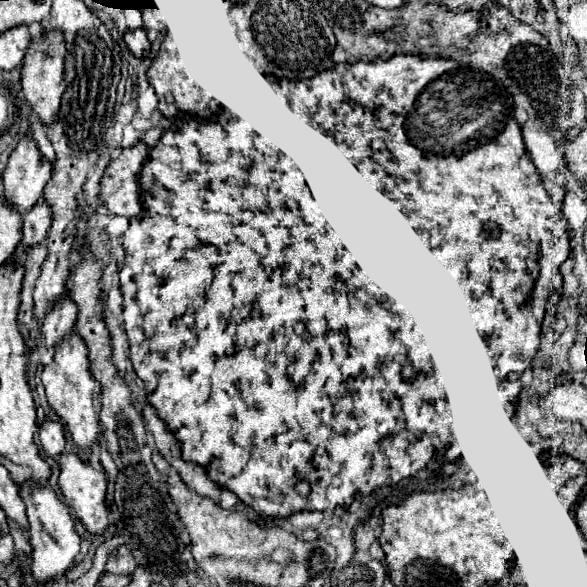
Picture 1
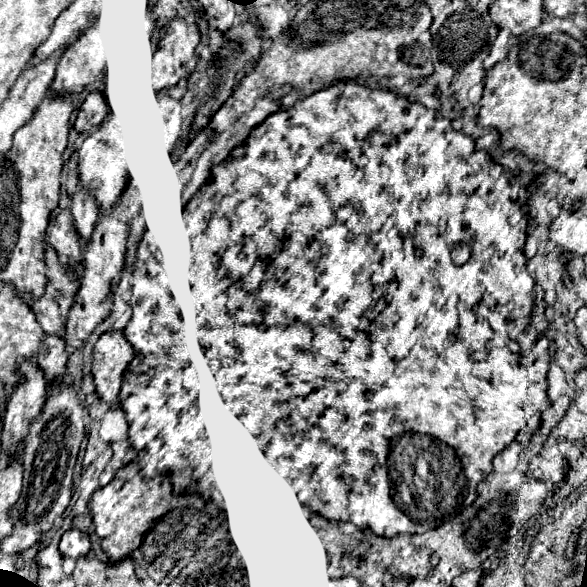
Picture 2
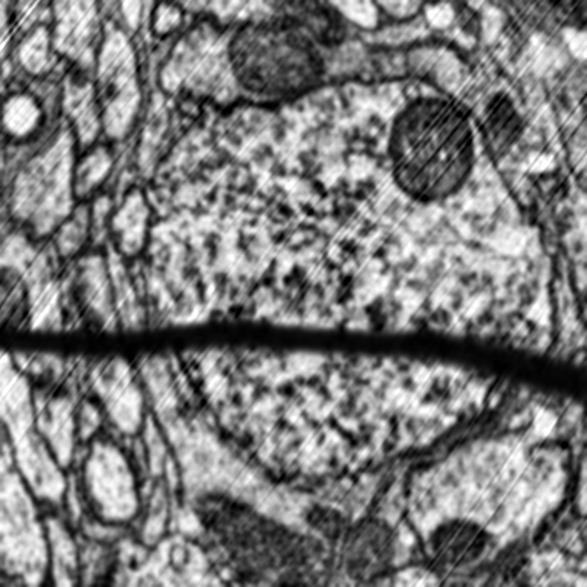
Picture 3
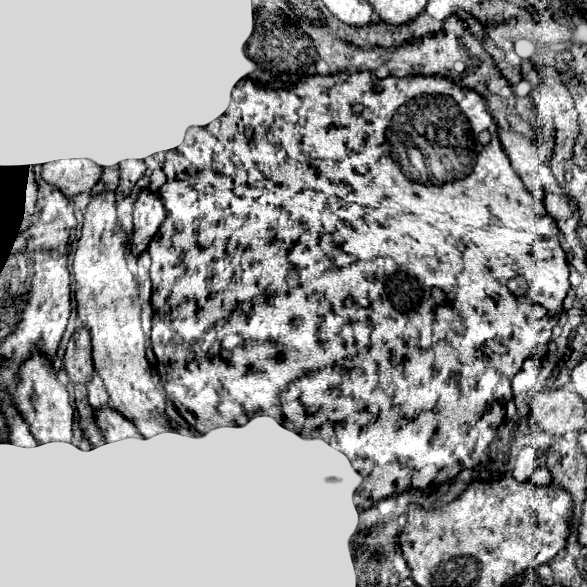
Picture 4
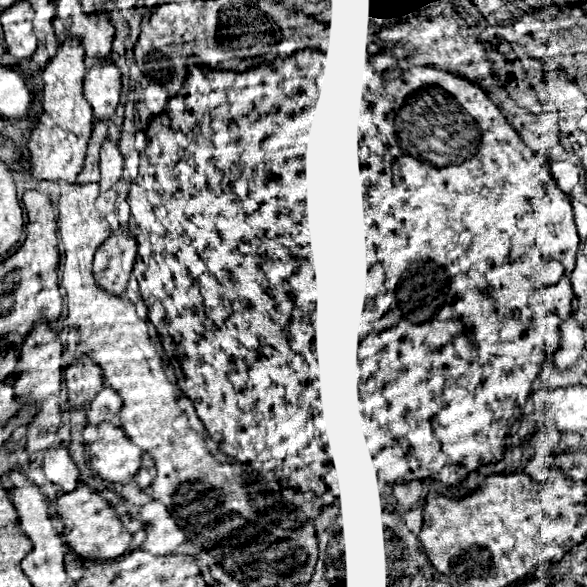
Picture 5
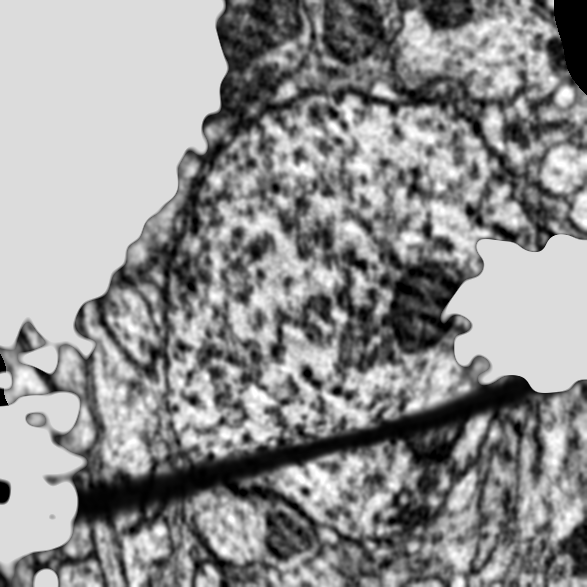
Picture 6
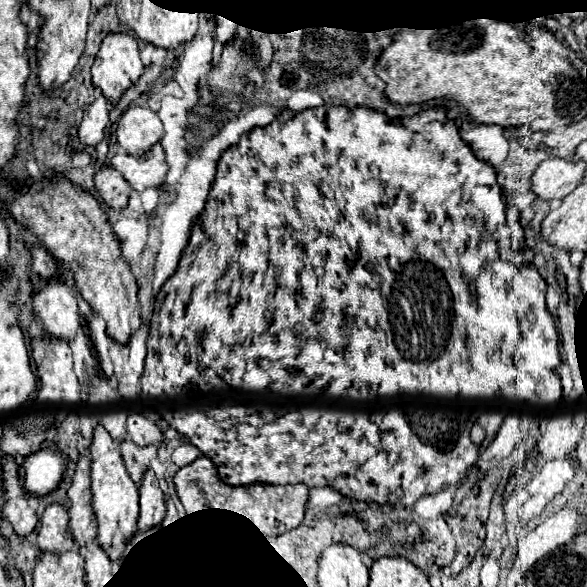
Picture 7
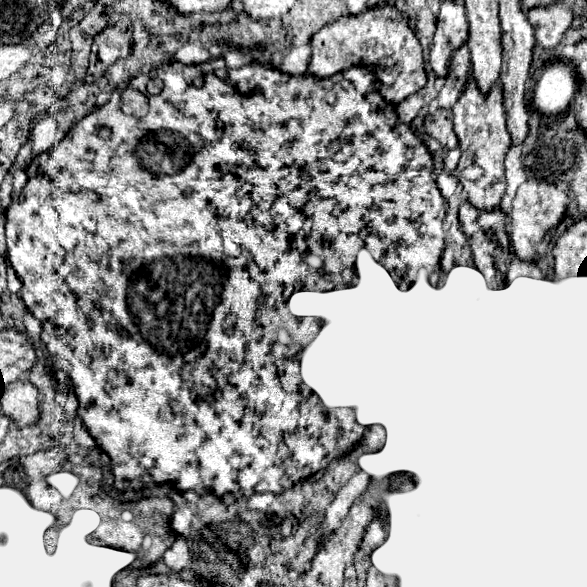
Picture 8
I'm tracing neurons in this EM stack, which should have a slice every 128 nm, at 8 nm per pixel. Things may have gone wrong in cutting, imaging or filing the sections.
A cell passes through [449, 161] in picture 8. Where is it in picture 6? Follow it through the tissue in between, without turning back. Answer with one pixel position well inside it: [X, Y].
[158, 449]

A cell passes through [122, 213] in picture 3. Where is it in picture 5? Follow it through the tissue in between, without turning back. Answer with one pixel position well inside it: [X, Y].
[112, 265]

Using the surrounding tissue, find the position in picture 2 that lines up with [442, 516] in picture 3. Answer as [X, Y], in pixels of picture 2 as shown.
[521, 83]

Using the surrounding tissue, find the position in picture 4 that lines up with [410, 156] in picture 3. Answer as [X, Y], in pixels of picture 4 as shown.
[409, 145]

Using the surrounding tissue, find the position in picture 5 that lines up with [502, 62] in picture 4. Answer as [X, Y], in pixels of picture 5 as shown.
[508, 55]

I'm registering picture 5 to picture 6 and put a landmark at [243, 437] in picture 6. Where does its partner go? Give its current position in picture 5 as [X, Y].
[188, 196]

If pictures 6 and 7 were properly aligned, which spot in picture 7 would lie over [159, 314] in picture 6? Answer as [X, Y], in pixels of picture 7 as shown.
[145, 326]

